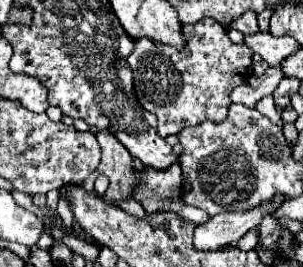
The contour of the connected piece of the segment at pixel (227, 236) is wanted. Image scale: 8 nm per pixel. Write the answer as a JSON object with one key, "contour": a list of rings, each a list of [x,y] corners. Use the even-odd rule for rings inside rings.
{"contour":[[[279,195],[273,199],[273,203],[255,207],[251,211],[241,211],[241,213],[219,213],[211,217],[207,223],[201,223],[195,227],[193,235],[193,247],[197,251],[217,251],[223,249],[229,243],[239,241],[249,229],[259,225],[259,219],[267,211],[275,211],[283,199]]]}

